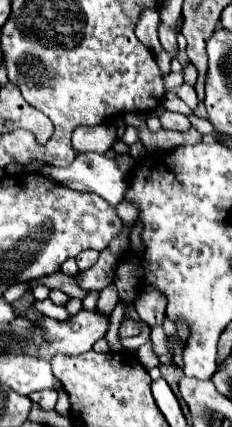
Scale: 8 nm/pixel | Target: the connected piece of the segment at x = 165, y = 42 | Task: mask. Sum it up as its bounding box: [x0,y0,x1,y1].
[158,23,178,57]

